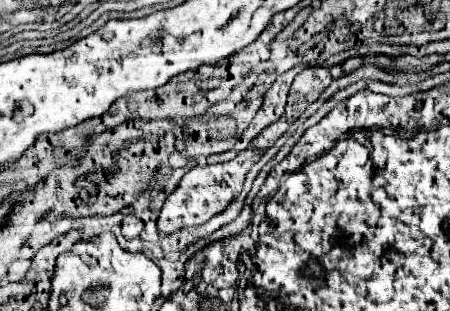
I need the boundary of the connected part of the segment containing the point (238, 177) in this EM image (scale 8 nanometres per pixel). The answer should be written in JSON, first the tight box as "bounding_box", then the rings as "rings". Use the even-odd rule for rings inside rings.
{"bounding_box":[157,137,269,233],"rings":[[[257,137],[255,141],[249,143],[249,147],[245,151],[241,151],[233,161],[229,163],[217,163],[217,165],[197,165],[191,171],[187,171],[179,183],[179,187],[167,197],[157,227],[161,233],[173,233],[177,223],[191,223],[191,225],[203,225],[207,223],[213,215],[221,213],[227,209],[227,205],[241,193],[243,183],[245,183],[245,175],[247,171],[253,167],[253,163],[265,153],[265,149],[269,147],[269,143],[265,141],[265,137]]]}

